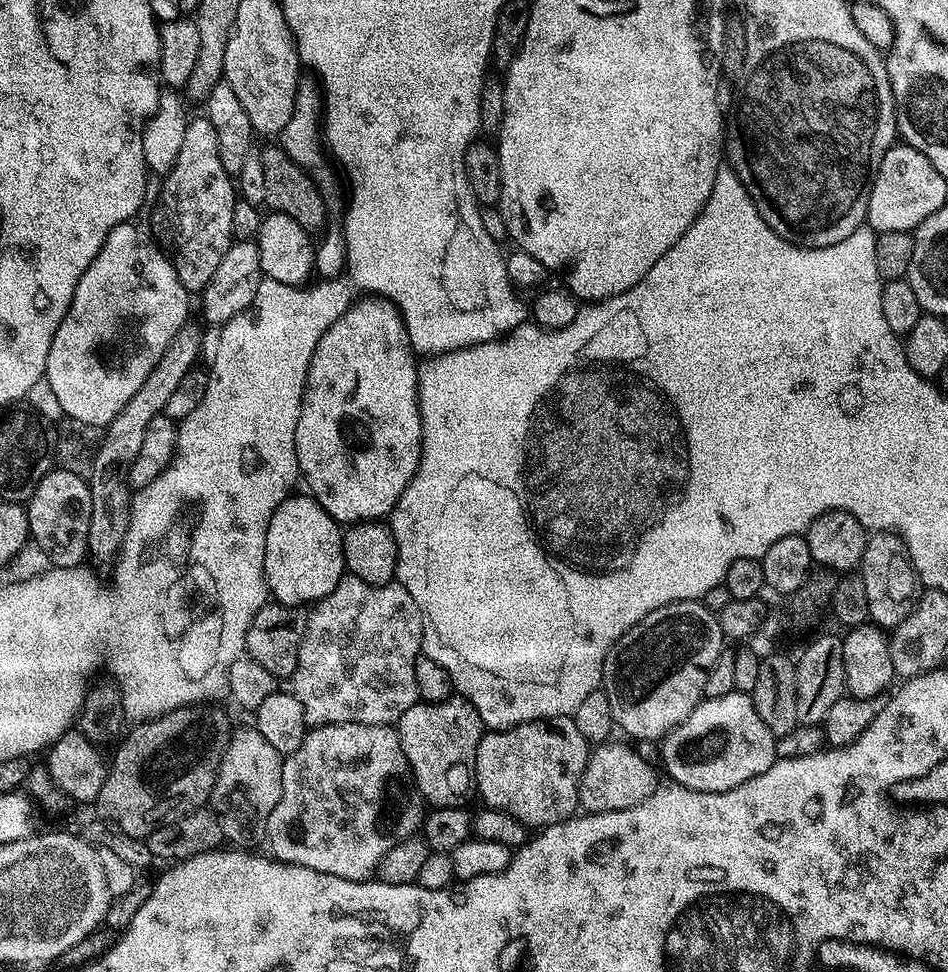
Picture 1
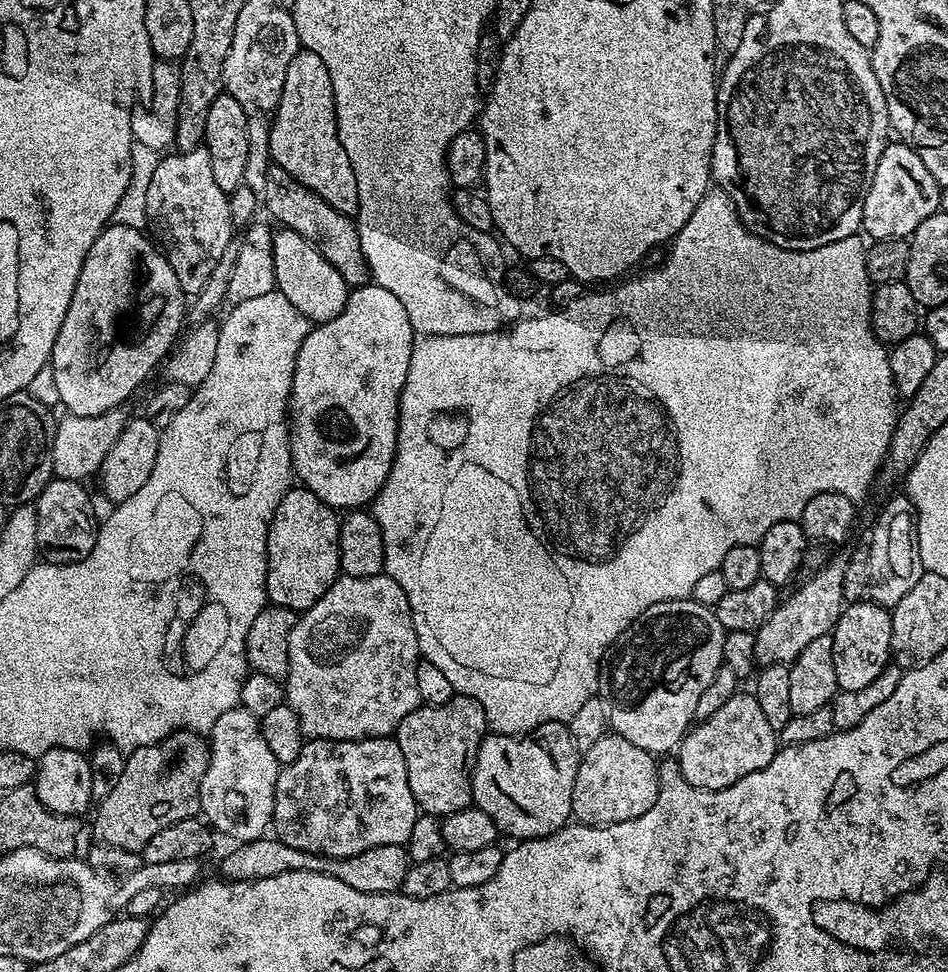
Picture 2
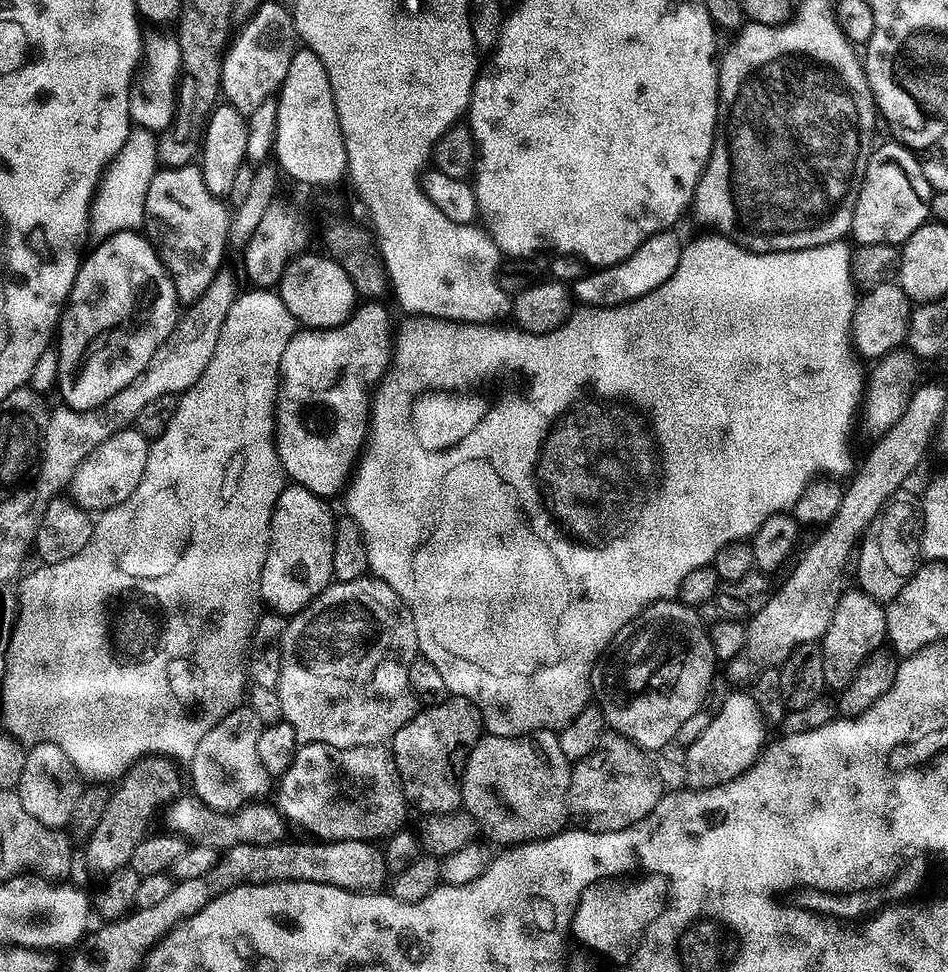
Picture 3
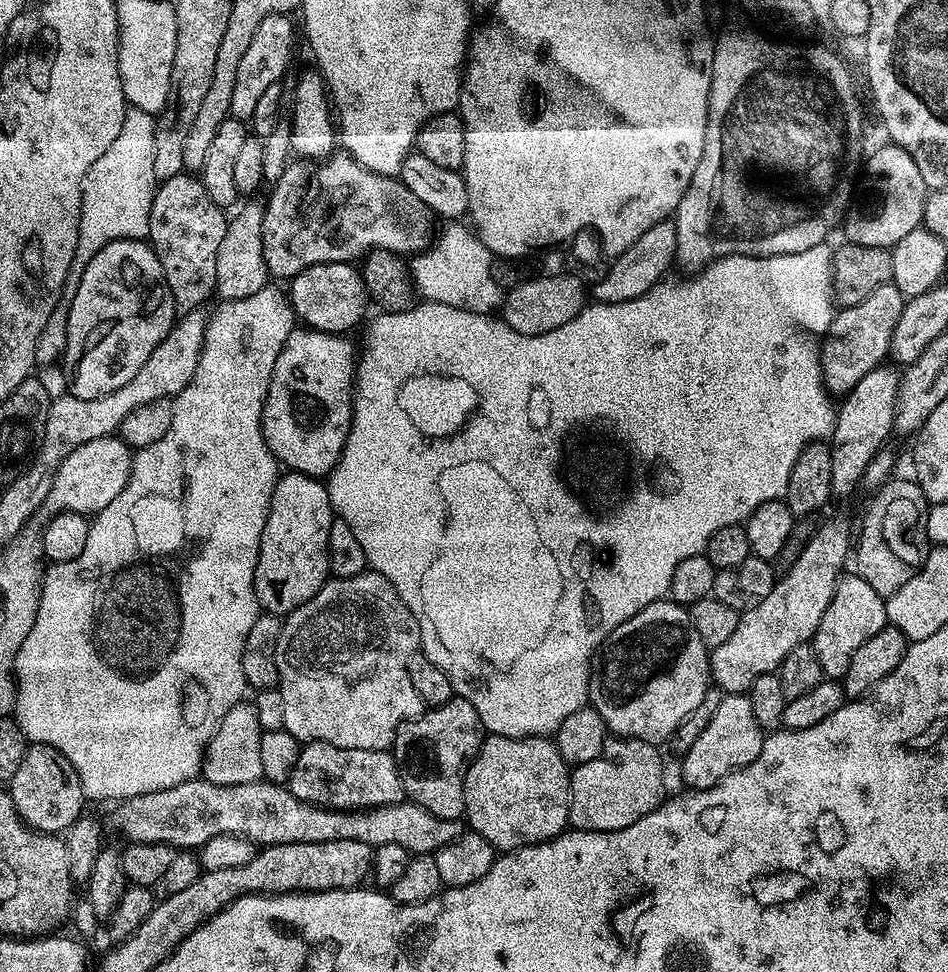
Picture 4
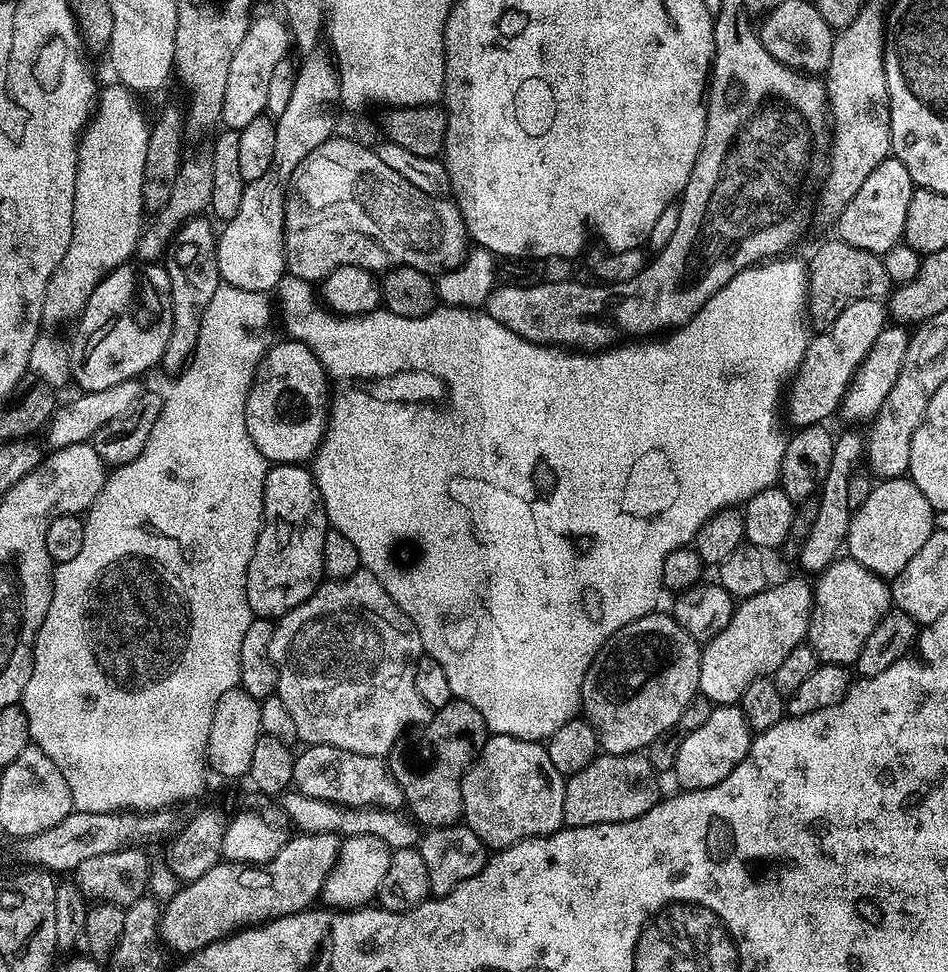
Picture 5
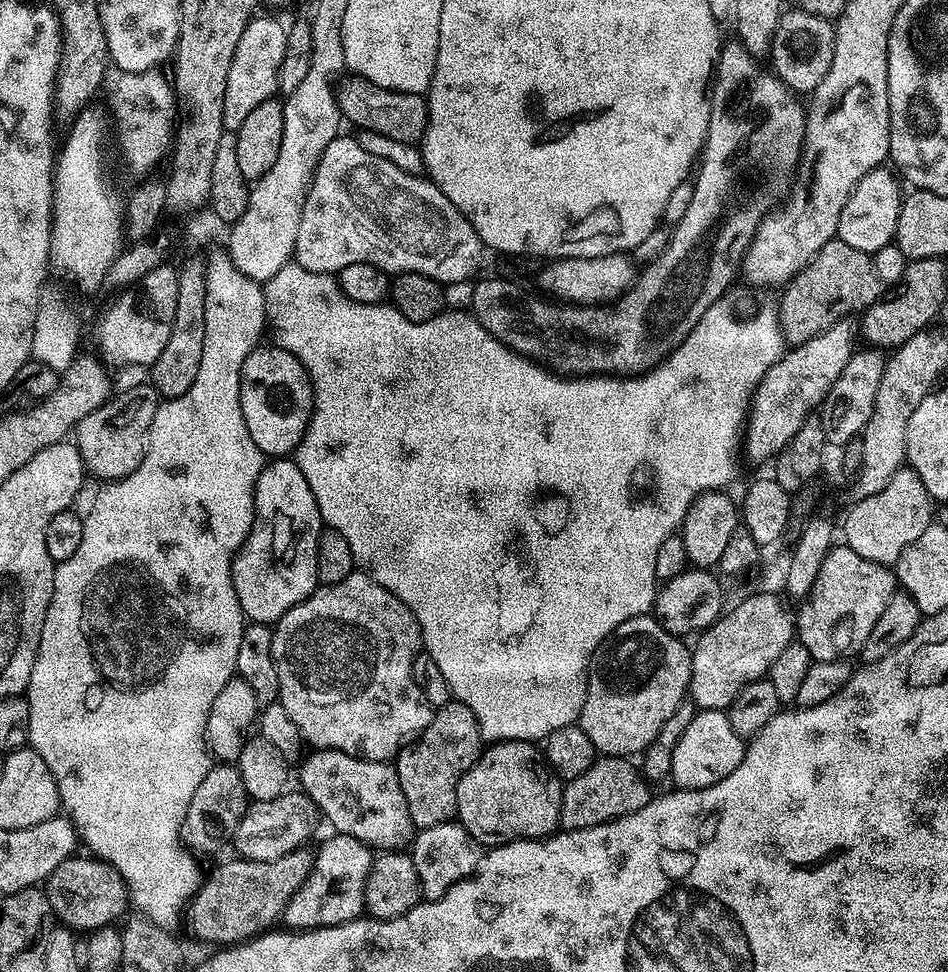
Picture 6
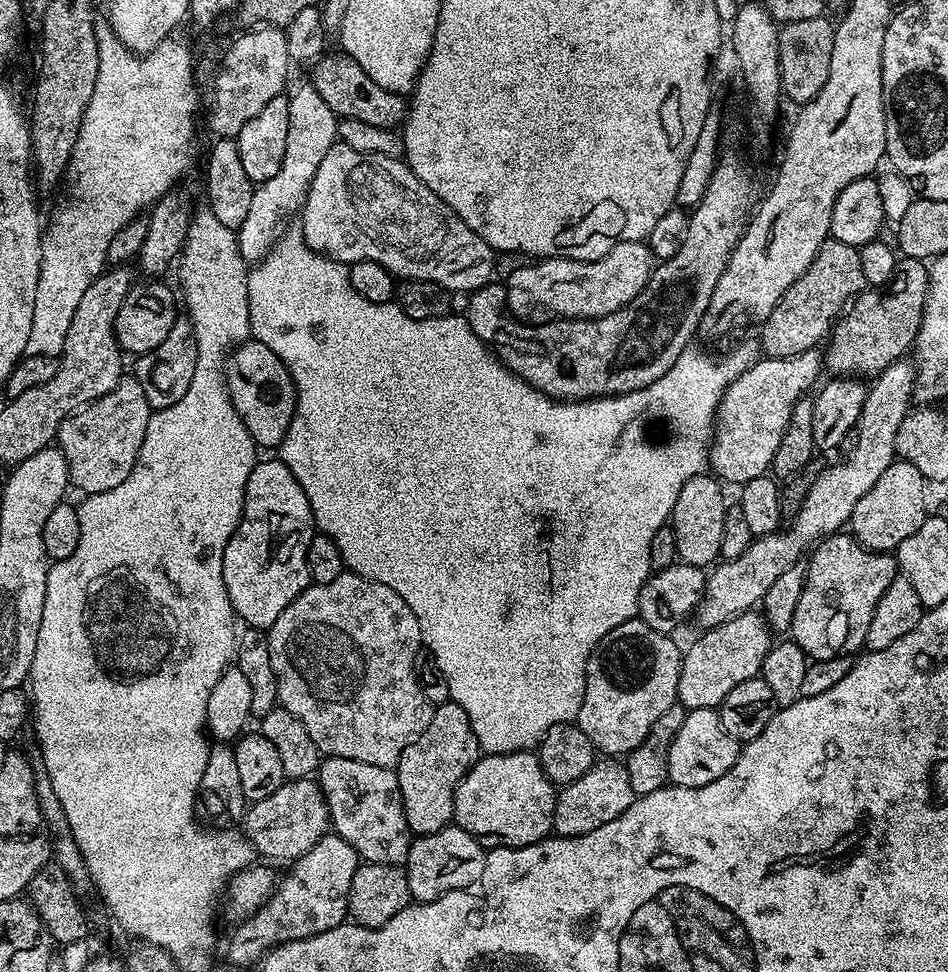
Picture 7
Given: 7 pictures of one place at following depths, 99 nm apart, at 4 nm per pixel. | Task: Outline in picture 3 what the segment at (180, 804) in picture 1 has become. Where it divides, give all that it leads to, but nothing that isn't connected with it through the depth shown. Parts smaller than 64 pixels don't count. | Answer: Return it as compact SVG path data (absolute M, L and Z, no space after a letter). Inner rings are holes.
M145 758L139 764L132 766L131 770L115 785L114 791L109 795L108 805L104 808L102 818L98 826L93 830L87 839L88 844L88 864L96 872L108 872L115 874L121 869L129 867L134 846L138 846L149 831L148 822L156 808L170 804L173 798L181 795L180 776L176 773L177 765L166 758Z

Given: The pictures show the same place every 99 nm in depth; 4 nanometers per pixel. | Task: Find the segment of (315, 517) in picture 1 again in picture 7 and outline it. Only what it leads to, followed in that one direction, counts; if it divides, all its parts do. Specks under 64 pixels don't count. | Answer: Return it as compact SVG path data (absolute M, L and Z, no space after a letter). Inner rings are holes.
M278 458L261 459L256 463L246 482L240 521L222 554L222 578L226 582L226 594L230 594L232 608L247 627L261 630L271 628L278 614L282 614L282 610L286 610L286 606L290 606L290 602L294 602L294 598L298 598L298 594L308 587L308 551L312 537L317 532L310 502L302 486L298 486L298 478L294 478L294 474L290 474L290 470Z

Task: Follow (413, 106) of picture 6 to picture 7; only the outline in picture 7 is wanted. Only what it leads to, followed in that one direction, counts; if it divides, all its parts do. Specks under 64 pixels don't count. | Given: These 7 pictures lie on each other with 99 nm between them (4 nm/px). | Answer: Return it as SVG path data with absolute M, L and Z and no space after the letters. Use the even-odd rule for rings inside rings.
M325 54L311 65L310 72L312 87L318 90L318 94L322 94L322 102L326 102L326 106L330 106L330 110L335 112L337 117L366 122L379 128L395 129L403 125L406 119L405 97L401 93L387 92L379 88L374 78L370 78L370 74L366 74L366 70L362 70L362 66L354 62L354 58L343 54Z

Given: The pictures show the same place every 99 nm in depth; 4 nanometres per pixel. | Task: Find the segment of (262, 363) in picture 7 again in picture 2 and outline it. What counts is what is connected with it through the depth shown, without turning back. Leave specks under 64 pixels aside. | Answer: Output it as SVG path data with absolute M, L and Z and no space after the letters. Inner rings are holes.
M374 282L364 284L361 288L352 288L348 293L348 301L343 310L325 324L309 327L306 338L300 343L300 349L294 362L294 378L292 393L288 399L288 449L292 451L292 470L295 479L303 487L308 488L324 504L333 510L360 510L371 505L382 490L386 478L392 469L392 459L396 457L396 432L400 428L400 395L406 386L406 374L410 370L410 354L414 343L414 333L410 326L410 318L406 314L406 306L398 302L390 290L378 286Z

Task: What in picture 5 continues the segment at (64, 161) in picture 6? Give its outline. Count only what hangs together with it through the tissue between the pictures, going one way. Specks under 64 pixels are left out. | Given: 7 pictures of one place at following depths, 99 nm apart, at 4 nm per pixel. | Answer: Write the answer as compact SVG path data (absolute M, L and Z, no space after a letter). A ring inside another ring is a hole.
M111 83L99 91L94 117L81 136L77 148L72 238L65 257L47 283L46 302L42 304L41 329L50 334L57 333L57 329L68 322L73 323L79 319L98 281L103 280L109 271L127 263L135 255L137 242L144 229L146 209L142 196L142 182L145 181L146 145L151 125L140 110L136 102L137 97L132 90L122 83Z

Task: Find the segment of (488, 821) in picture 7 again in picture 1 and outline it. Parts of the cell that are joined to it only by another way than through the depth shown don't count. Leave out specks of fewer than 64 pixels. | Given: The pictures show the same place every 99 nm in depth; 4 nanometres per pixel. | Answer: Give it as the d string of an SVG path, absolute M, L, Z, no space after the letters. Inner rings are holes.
M555 716L554 718L546 718L545 720L535 720L534 722L526 722L519 724L513 728L501 728L499 730L485 731L484 737L480 739L478 746L478 754L476 755L476 782L474 785L478 796L484 799L483 803L490 808L497 808L506 814L510 814L514 818L518 818L518 822L522 822L524 827L529 830L543 830L552 824L557 824L563 820L570 820L577 815L578 805L580 803L580 776L586 770L586 762L590 745L586 738L582 738L582 734L578 734L578 726L573 722L571 716Z

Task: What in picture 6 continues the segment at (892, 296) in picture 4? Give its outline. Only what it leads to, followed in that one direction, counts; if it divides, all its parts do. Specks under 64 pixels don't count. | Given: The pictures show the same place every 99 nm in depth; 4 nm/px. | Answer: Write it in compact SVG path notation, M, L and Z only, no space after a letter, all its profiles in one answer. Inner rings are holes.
M845 318L834 322L827 332L818 334L806 342L789 347L780 360L765 374L756 388L746 424L746 448L758 460L775 458L798 434L798 430L824 403L826 394L838 382L838 374L846 362L850 362L858 348L858 324Z

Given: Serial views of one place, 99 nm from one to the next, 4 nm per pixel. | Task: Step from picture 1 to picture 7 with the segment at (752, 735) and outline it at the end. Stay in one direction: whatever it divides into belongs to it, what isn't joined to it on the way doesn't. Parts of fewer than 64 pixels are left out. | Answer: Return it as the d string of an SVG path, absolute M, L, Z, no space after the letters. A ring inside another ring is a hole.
M717 709L691 710L685 715L682 730L678 730L678 738L674 738L674 746L670 746L669 781L678 788L706 786L722 778L722 774L734 766L740 750L738 741L730 738L722 727L722 718Z

